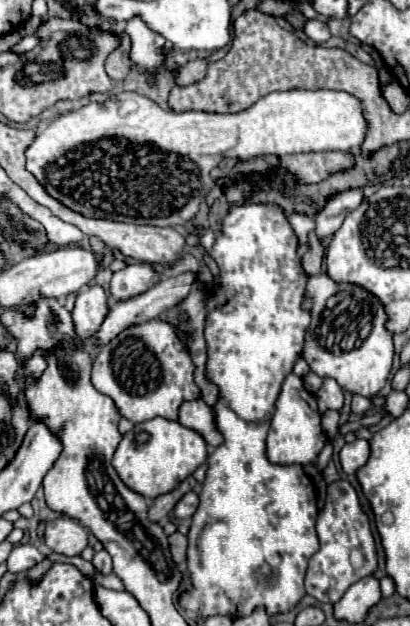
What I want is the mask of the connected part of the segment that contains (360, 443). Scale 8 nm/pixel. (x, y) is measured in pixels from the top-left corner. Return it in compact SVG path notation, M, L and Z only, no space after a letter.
M356 439L354 443L346 443L340 451L340 465L344 473L356 473L370 457L370 445L366 439Z

